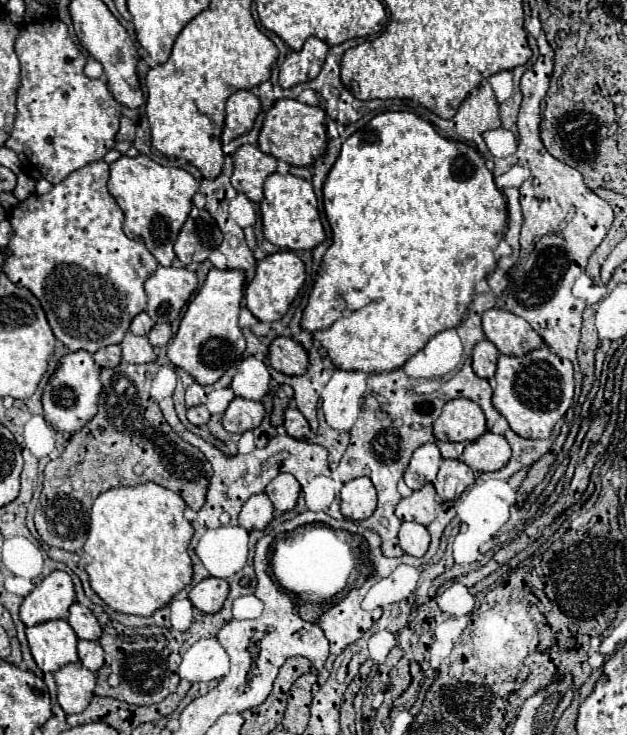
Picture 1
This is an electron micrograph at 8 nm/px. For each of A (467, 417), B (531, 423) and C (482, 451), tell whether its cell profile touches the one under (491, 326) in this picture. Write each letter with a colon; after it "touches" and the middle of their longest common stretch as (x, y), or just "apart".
A: apart
B: touches (521, 354)
C: apart

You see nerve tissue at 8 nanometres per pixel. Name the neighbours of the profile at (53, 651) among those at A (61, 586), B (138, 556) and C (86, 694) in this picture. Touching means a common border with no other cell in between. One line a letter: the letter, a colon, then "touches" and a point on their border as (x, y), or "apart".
A: touches (46, 620)
B: apart
C: touches (64, 665)

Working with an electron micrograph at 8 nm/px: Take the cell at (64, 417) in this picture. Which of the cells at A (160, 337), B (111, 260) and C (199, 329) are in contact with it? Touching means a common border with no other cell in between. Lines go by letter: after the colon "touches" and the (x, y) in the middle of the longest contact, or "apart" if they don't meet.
A: apart
B: touches (79, 350)
C: apart

